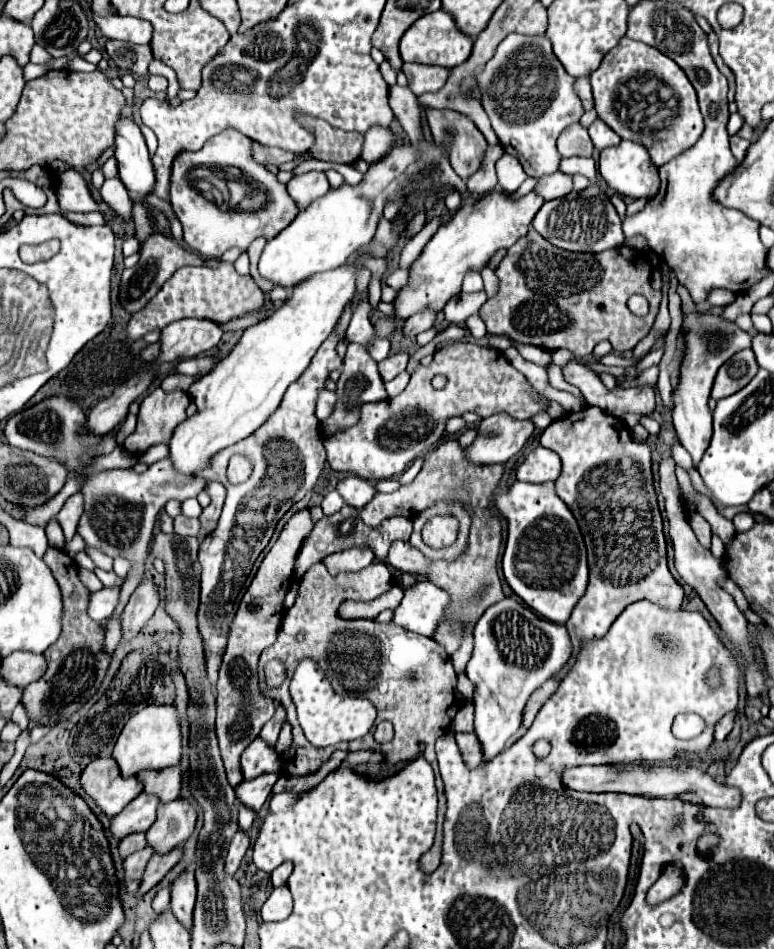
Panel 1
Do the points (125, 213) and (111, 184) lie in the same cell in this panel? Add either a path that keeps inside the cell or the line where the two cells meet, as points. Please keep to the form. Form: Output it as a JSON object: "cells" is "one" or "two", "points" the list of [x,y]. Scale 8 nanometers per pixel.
{"cells":"one","points":[[118,199]]}

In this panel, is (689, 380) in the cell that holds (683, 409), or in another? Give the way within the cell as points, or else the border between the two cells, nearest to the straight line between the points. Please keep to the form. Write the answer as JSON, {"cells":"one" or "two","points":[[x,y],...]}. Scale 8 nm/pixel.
{"cells":"one","points":[[689,395]]}

